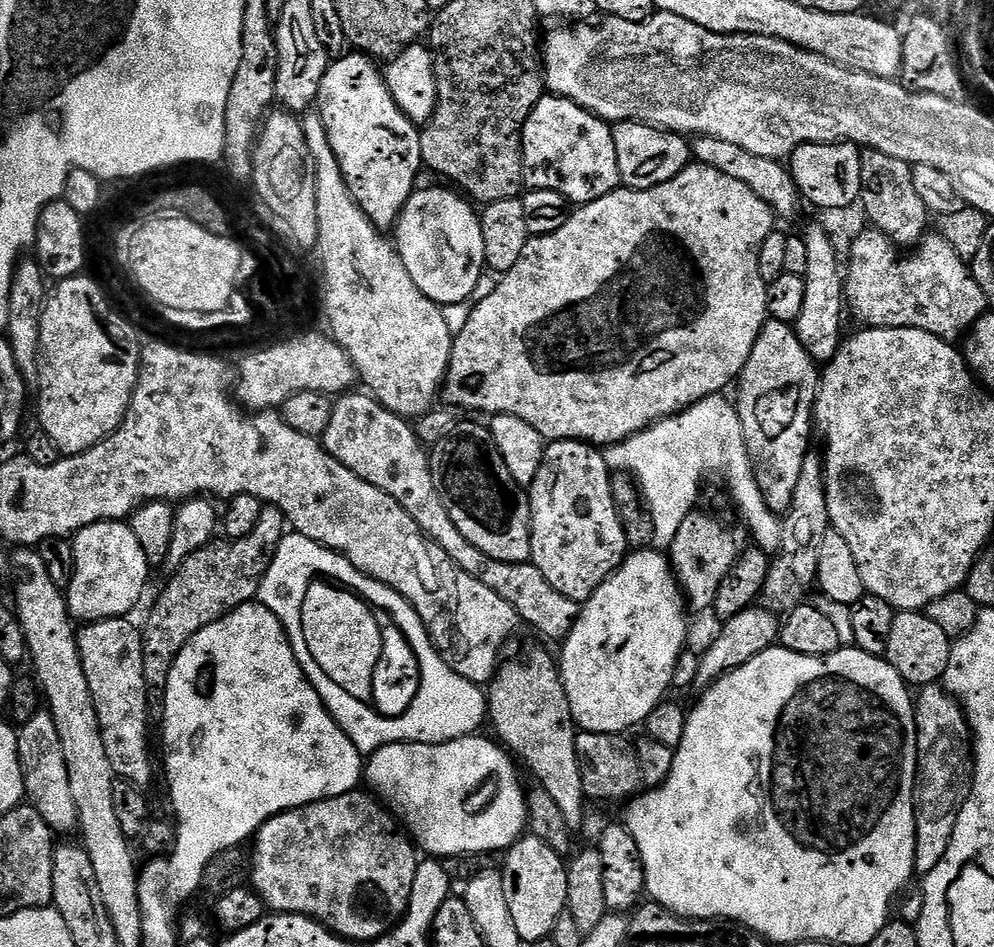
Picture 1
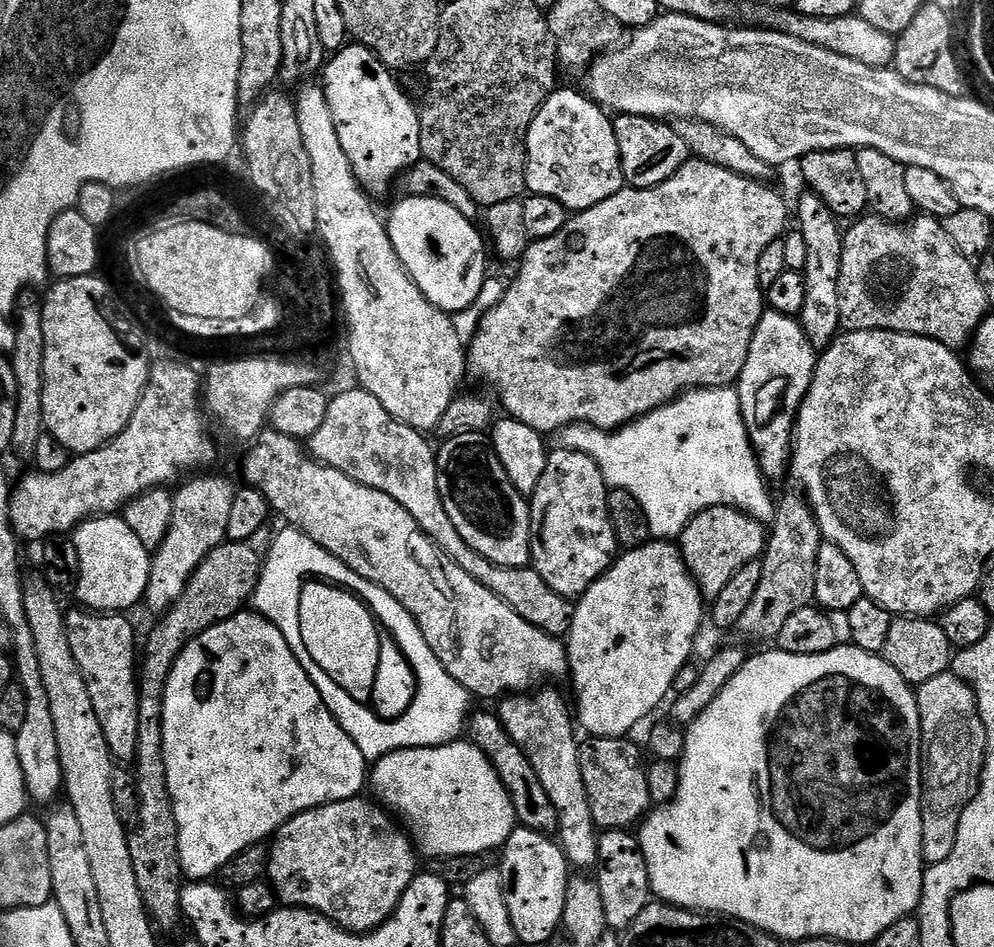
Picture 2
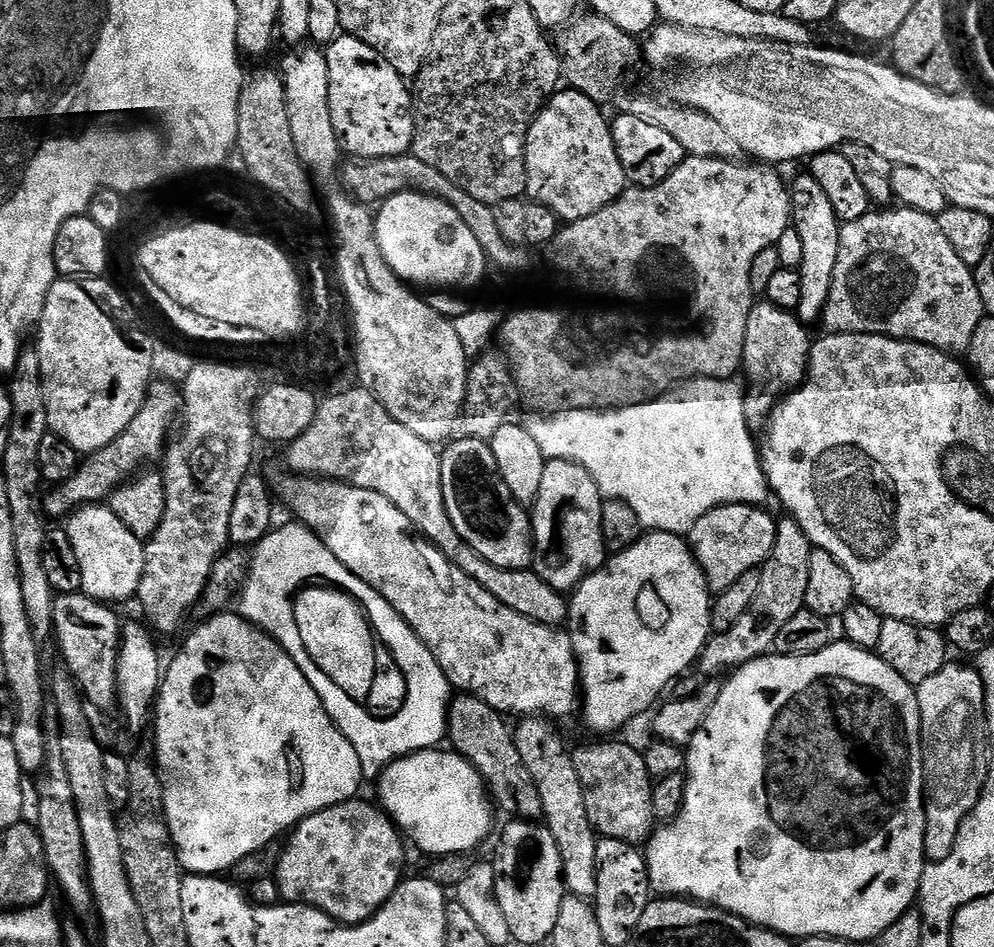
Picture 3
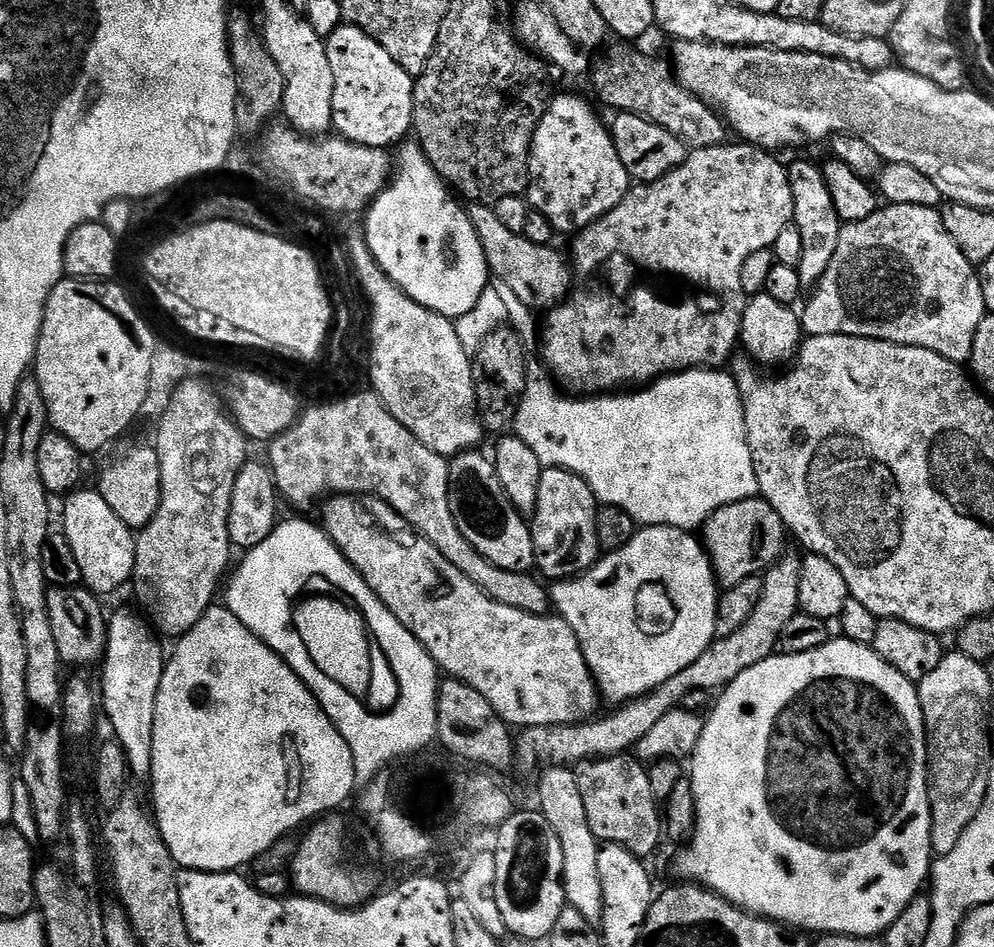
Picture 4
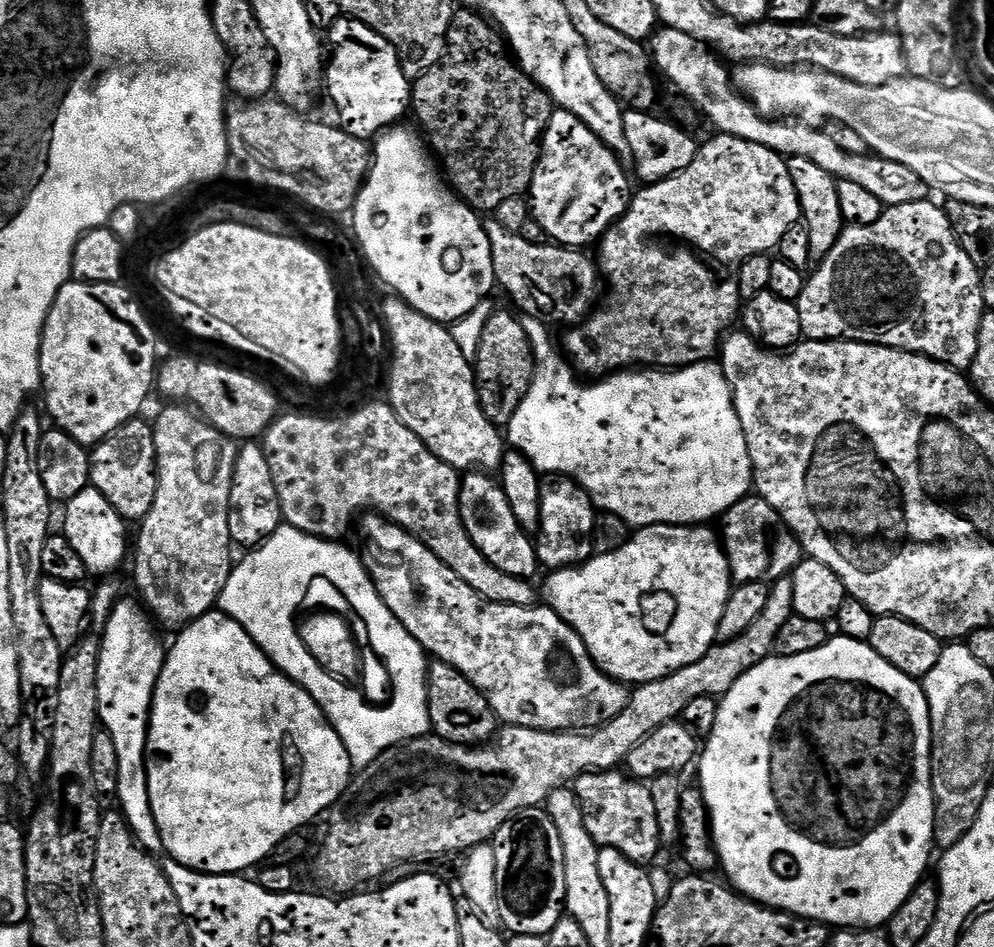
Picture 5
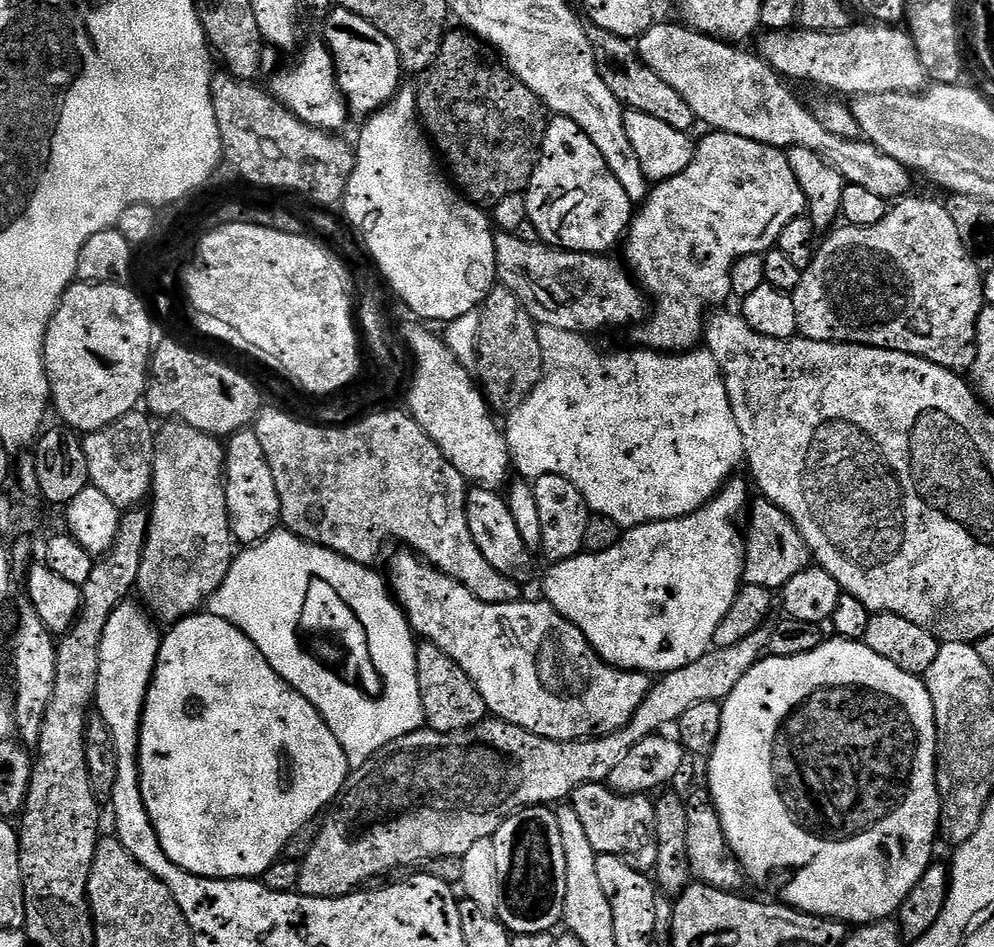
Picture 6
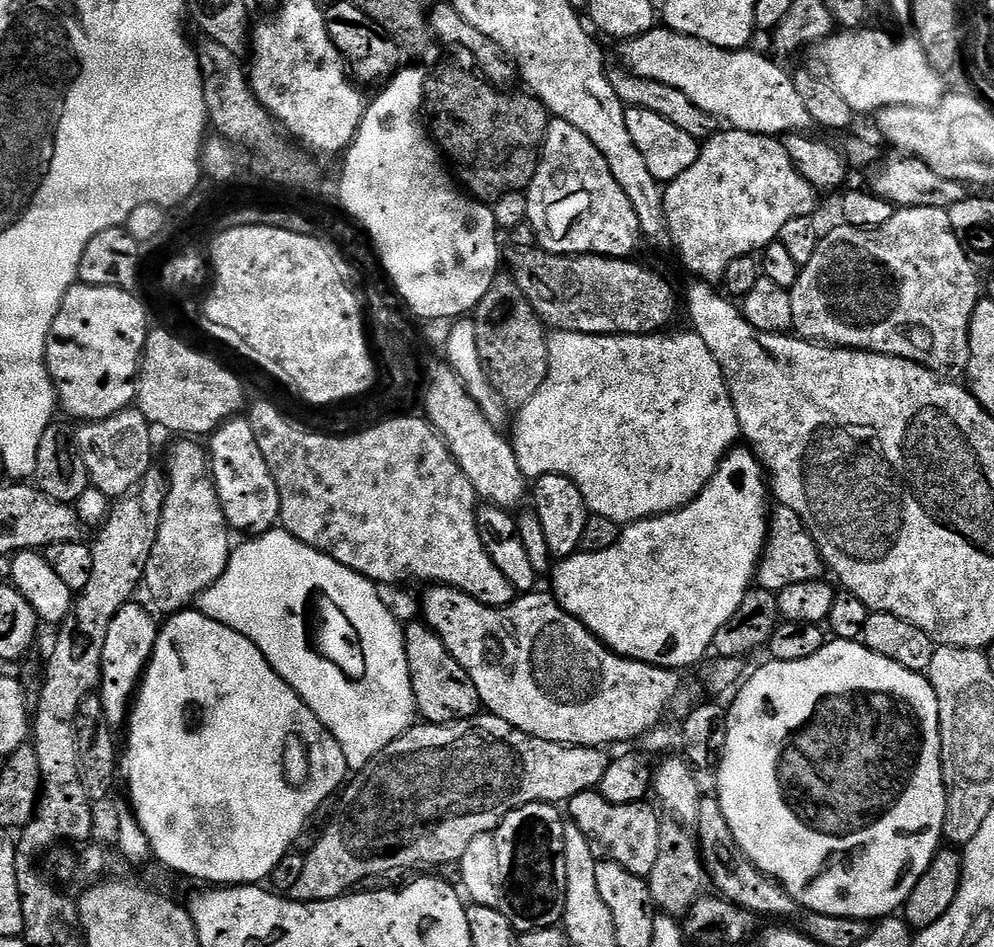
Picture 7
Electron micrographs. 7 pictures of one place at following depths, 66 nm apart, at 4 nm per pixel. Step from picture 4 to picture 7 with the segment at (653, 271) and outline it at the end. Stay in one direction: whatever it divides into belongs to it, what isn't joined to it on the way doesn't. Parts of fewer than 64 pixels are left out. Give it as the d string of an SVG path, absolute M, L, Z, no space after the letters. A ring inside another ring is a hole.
M721 130L715 136L711 136L709 140L703 141L694 166L690 166L690 170L682 170L682 174L678 174L678 178L667 181L666 187L664 188L664 213L668 219L668 229L672 235L671 247L676 247L676 252L680 255L680 260L684 263L685 270L693 272L696 275L693 277L697 281L723 281L724 275L726 274L726 266L730 266L730 262L734 262L734 258L742 258L743 256L763 252L767 244L772 244L775 240L779 240L782 226L786 226L786 222L790 222L790 218L812 216L815 213L816 196L818 197L818 190L810 182L806 182L806 178L794 166L790 154L784 149L783 139L775 136L759 136L758 134L750 134L749 132Z

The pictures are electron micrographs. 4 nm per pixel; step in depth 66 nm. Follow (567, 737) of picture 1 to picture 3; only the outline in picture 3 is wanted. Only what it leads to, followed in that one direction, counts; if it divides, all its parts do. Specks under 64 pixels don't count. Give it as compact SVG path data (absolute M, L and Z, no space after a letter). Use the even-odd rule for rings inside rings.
M530 716L515 725L514 735L518 754L522 754L522 762L526 762L526 770L534 778L534 786L538 786L538 794L542 794L544 807L543 823L554 834L554 842L558 846L558 854L562 858L565 889L573 896L585 898L595 897L598 878L596 877L596 832L590 826L590 818L584 805L582 782L578 782L578 774L572 765L572 752L564 749L564 740L555 728L551 719L544 716Z

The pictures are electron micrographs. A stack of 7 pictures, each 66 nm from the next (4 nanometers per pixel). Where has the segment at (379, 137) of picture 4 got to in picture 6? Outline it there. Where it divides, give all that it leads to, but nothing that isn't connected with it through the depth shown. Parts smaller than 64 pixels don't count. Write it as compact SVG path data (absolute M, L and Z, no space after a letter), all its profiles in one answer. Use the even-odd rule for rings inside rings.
M342 7L323 17L322 24L322 36L332 54L336 66L336 81L349 113L353 117L367 118L389 104L402 87L400 55L392 39L382 34L378 26L366 22L366 18Z

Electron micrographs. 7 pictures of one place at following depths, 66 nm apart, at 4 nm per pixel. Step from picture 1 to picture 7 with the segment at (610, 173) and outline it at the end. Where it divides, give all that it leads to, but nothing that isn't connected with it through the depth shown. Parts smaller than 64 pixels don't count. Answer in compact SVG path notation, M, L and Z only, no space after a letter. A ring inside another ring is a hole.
M549 119L540 165L526 195L528 221L534 226L537 245L546 252L556 256L628 258L642 244L638 214L634 214L626 190L614 182L598 146L570 122Z

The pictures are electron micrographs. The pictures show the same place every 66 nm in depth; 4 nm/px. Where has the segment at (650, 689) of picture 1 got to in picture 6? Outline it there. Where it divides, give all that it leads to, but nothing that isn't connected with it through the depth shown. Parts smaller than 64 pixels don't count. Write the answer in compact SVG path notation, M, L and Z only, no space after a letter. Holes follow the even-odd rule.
M729 480L712 501L694 514L627 529L610 550L555 561L544 576L543 599L562 618L578 626L588 645L614 668L663 674L690 666L713 647L714 630L726 618L726 610L730 610L742 587L744 537L741 525L739 528L736 523L741 523L750 504L749 481L745 480Z

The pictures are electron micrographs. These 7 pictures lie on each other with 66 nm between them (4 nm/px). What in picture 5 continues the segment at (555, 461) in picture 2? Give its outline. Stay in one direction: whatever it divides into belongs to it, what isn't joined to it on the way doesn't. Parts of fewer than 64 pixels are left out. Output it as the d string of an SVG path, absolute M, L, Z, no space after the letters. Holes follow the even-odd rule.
M549 475L541 483L542 514L536 545L536 559L545 569L575 568L594 555L592 535L596 525L597 509L586 489L568 476Z

